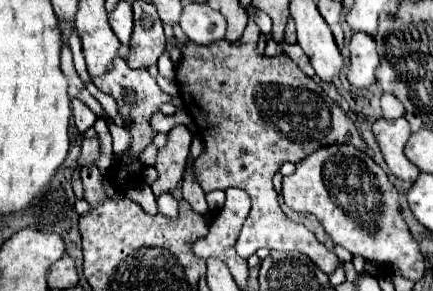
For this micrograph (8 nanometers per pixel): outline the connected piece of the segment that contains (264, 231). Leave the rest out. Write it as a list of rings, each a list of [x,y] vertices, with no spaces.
[[[250,19],[238,43],[228,43],[220,39],[220,41],[212,41],[212,45],[196,45],[192,41],[186,41],[186,49],[174,67],[184,109],[188,111],[188,115],[192,115],[198,127],[198,137],[204,141],[204,151],[194,161],[194,175],[206,193],[214,189],[226,191],[230,187],[240,187],[242,191],[250,195],[252,209],[236,241],[236,251],[240,257],[248,259],[260,247],[268,247],[276,251],[300,251],[308,255],[324,273],[330,273],[338,267],[340,263],[338,257],[332,251],[328,251],[314,237],[312,231],[308,231],[304,225],[290,221],[282,213],[276,199],[278,195],[274,193],[272,177],[278,173],[284,161],[298,163],[302,157],[306,157],[308,153],[320,147],[328,147],[332,143],[352,143],[356,149],[366,151],[366,143],[360,137],[356,123],[322,91],[322,87],[314,83],[314,79],[304,75],[288,55],[284,53],[274,55],[274,57],[260,55],[256,51],[258,35],[260,35],[260,29]]]

